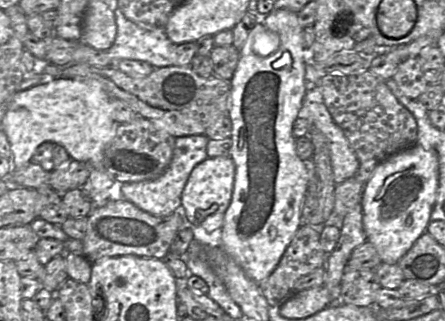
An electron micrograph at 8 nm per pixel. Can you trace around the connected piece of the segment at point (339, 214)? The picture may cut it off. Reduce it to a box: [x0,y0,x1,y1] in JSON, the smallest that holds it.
[325,177,364,230]

